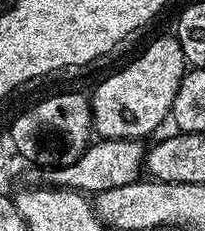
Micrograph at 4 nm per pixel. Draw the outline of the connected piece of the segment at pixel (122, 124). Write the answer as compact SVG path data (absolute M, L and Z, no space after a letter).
M177 37L158 38L150 42L127 66L119 68L115 74L110 74L98 87L94 94L89 95L90 118L94 122L94 134L99 139L129 138L131 140L146 140L146 137L161 124L171 117L176 100L176 92L180 88L182 78L188 69L184 52L180 48Z

